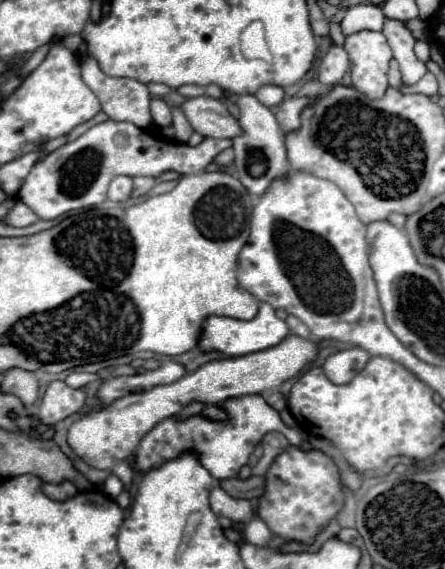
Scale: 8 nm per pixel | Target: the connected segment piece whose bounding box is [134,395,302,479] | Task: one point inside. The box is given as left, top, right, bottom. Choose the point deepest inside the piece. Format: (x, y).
(224, 448)

